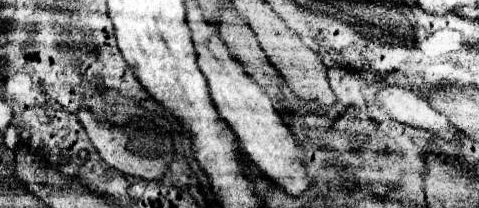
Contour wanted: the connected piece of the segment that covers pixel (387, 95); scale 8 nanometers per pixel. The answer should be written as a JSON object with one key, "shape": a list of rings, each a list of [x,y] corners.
{"shape":[[[383,85],[377,97],[385,113],[395,117],[397,121],[429,131],[431,135],[457,145],[457,133],[453,131],[451,123],[441,113],[431,109],[431,105],[423,97],[395,85]]]}

